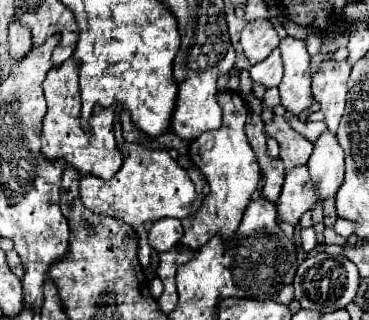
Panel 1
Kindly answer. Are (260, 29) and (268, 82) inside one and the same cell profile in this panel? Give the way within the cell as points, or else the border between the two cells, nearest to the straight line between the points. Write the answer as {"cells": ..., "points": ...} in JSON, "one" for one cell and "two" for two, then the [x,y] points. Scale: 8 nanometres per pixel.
{"cells":"two","points":[[252,65],[258,64],[259,62],[263,62],[265,58],[269,57],[269,54],[272,54],[276,49],[278,49]]}

